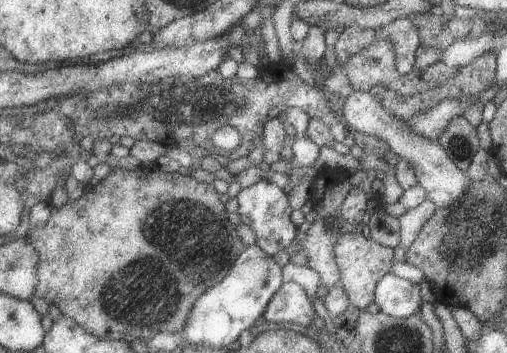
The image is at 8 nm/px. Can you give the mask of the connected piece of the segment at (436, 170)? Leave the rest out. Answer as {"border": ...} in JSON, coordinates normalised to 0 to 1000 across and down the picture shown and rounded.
{"border":[[[696,255],[694,266],[680,280],[675,329],[679,348],[692,371],[714,374],[738,399],[761,402],[783,448],[801,453],[817,476],[817,493],[824,510],[822,524],[840,544],[840,564],[848,567],[858,586],[884,589],[895,572],[903,578],[917,547],[923,550],[927,527],[915,504],[913,484],[895,470],[862,402],[826,388],[824,380],[813,380],[809,368],[801,368],[785,312],[773,295],[755,303],[742,289],[736,261]]]}

